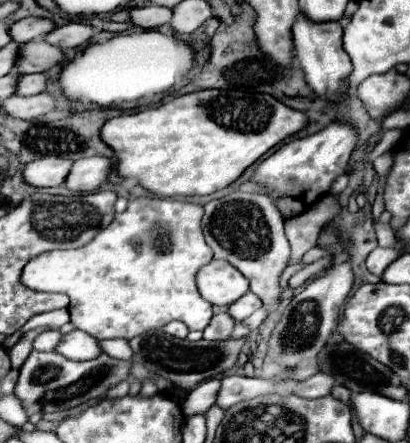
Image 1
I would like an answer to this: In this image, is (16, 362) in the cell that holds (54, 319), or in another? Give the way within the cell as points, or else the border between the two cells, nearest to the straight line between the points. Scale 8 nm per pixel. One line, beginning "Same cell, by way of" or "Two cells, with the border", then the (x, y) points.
Two cells, with the border (8, 350), (18, 342), (18, 340), (22, 337), (24, 333), (28, 331), (36, 330), (39, 328), (48, 328), (49, 330)

